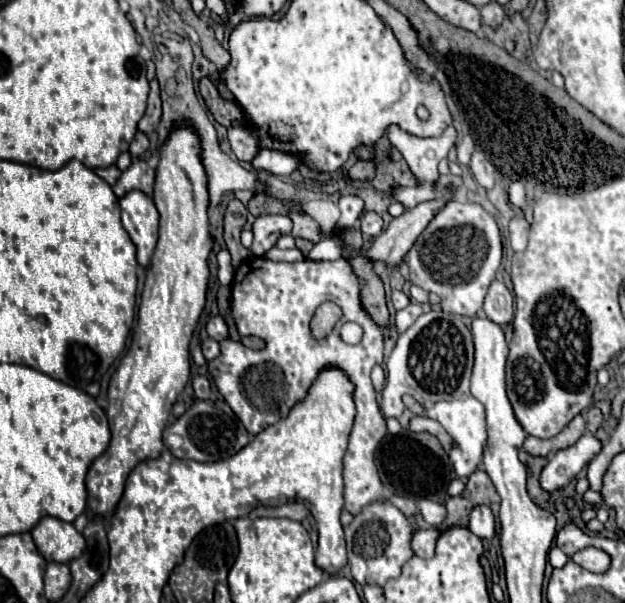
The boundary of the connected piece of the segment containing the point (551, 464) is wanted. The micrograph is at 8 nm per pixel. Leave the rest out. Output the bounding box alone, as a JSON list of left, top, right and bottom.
[541,434,601,492]

